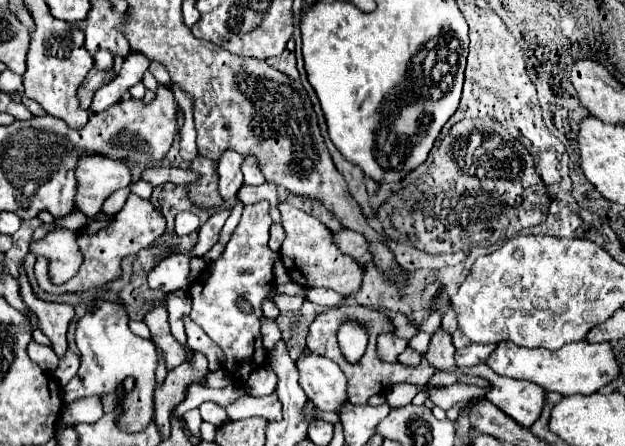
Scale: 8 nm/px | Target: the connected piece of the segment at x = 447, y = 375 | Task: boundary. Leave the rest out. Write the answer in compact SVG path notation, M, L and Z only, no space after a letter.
M484 363L476 365L476 367L456 367L453 371L440 371L430 379L430 383L434 386L449 386L457 382L461 375L478 375L478 377L490 381L490 391L486 393L488 401L494 403L500 411L504 411L508 417L512 417L522 427L532 427L532 423L540 417L540 411L542 411L544 401L546 401L546 391L542 387L538 387L536 383L528 383L528 381L516 381L516 379L500 377L492 369L488 369L488 365L484 365Z

